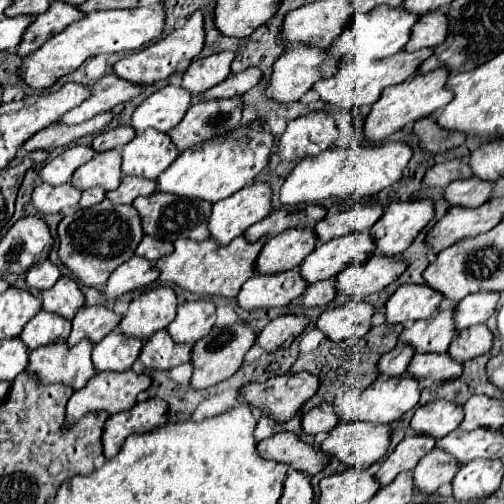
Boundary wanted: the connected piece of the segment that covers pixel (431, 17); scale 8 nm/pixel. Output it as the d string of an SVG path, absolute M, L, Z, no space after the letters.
M428 12L418 18L418 22L412 26L412 36L408 44L404 46L406 52L414 52L420 48L436 48L444 42L448 32L448 18L444 12Z

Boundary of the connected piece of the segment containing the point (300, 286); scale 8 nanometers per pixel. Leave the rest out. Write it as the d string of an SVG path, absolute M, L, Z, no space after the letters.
M298 268L288 270L286 274L254 274L252 280L248 280L236 302L242 310L254 312L258 308L284 308L290 304L290 300L298 298L306 290L306 280L300 276Z

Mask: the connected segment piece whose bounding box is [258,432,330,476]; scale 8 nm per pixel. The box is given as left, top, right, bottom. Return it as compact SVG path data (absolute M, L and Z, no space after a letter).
M280 432L262 440L258 444L258 454L266 460L288 464L292 470L304 472L306 476L318 474L330 460L330 456L318 448L300 442L292 432Z

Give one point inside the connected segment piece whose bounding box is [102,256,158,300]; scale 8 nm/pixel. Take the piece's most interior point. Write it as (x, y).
(136, 273)

